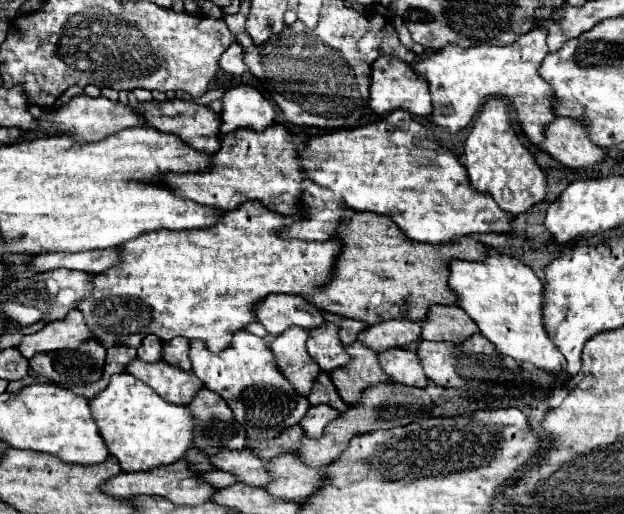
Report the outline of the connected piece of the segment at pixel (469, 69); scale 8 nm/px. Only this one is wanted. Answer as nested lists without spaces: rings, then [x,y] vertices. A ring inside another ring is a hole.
[[[536,27],[530,33],[522,35],[518,41],[514,41],[512,45],[504,45],[504,47],[484,45],[470,49],[450,45],[444,47],[442,51],[432,53],[420,63],[414,63],[412,67],[430,85],[430,95],[434,105],[434,111],[430,115],[432,123],[440,127],[448,127],[454,133],[472,121],[486,95],[504,95],[514,103],[524,135],[532,143],[540,145],[544,141],[546,125],[556,119],[552,87],[540,77],[540,65],[546,55],[548,55],[546,29]]]

